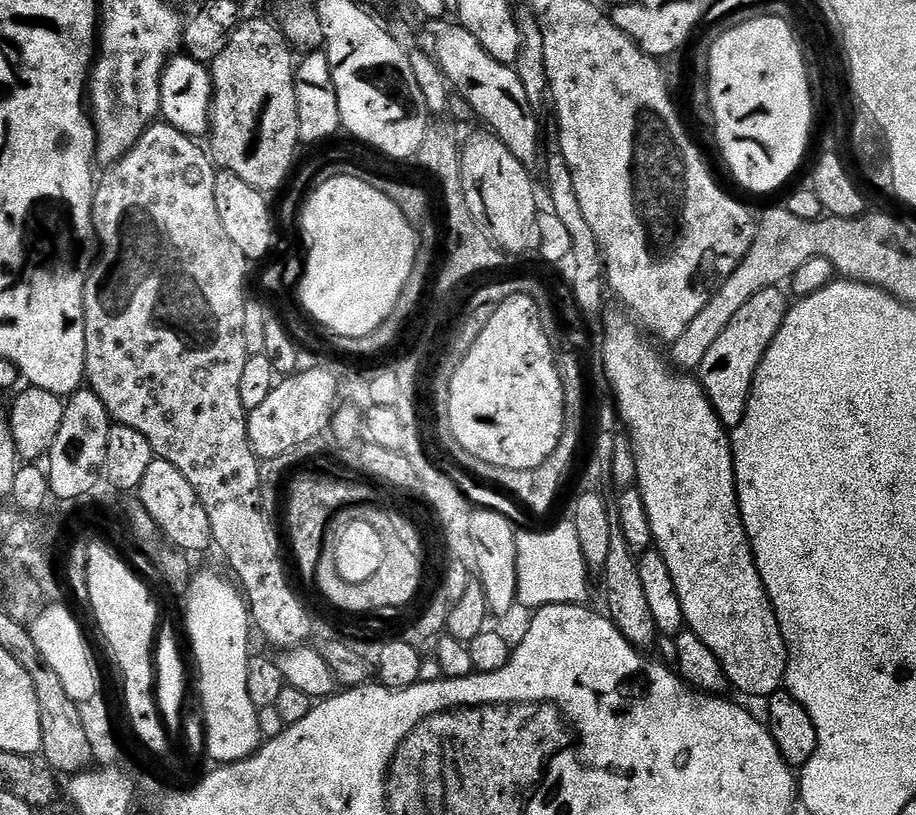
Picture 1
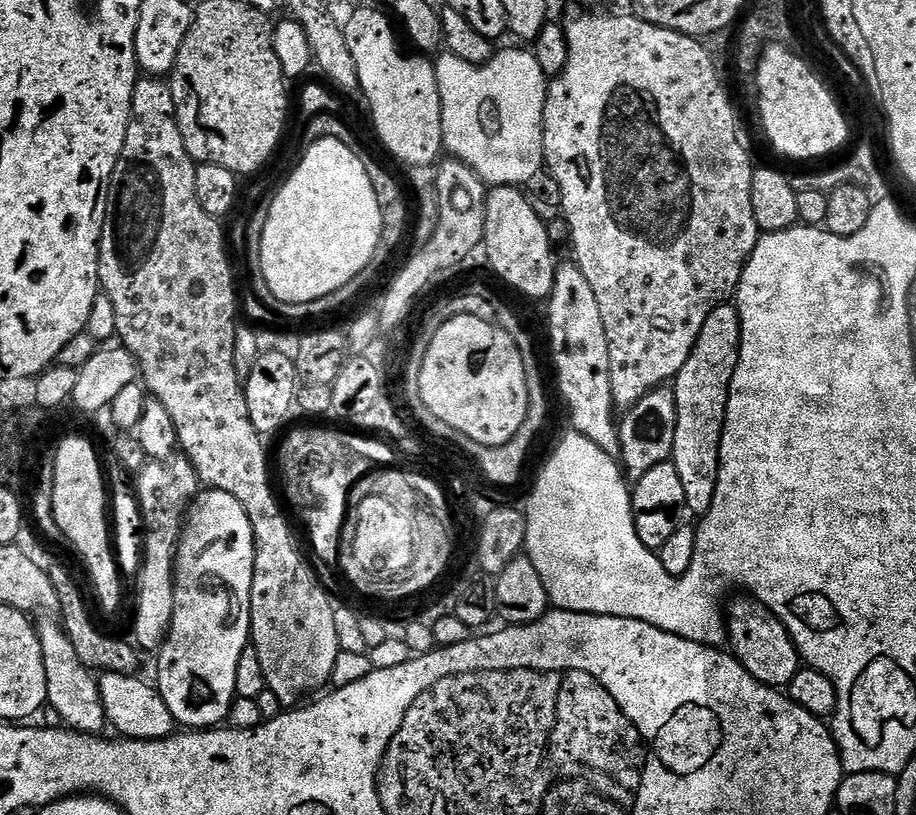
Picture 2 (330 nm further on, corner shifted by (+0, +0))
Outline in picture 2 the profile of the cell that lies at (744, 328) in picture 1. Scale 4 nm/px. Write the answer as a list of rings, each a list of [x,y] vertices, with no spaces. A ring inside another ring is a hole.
[[[731,303],[719,304],[706,318],[690,358],[686,358],[686,366],[682,366],[674,381],[678,422],[670,462],[678,470],[678,478],[682,478],[684,508],[695,514],[708,512],[710,502],[714,502],[728,391],[738,366],[739,353],[740,316]]]

